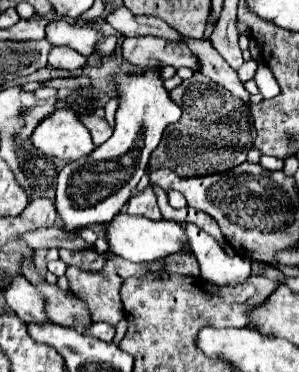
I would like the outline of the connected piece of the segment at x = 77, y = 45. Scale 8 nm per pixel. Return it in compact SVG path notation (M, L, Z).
M65 18L51 20L47 24L45 38L53 46L67 46L83 56L91 56L95 54L95 50L101 50L101 56L109 56L117 46L115 36L105 36L103 32L95 32L91 28L77 28Z

